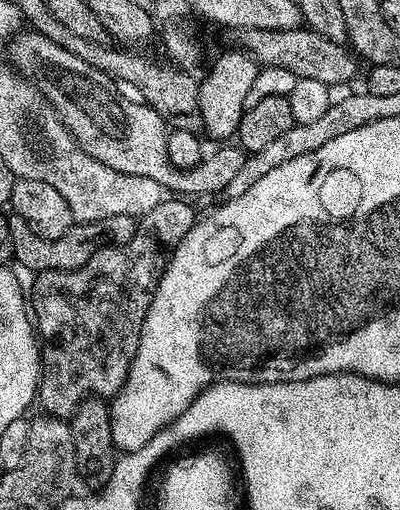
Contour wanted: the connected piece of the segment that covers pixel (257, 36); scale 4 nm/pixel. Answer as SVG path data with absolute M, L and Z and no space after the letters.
M308 28L295 30L242 30L240 45L261 66L271 68L287 68L287 72L295 72L297 79L310 77L319 80L326 86L333 84L352 83L357 74L359 59L352 49L340 42L332 42L327 36Z

